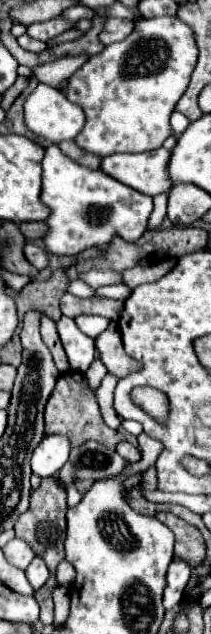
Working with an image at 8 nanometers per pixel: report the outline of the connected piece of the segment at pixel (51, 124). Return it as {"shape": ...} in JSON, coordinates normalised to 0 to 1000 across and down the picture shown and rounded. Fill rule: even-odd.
{"shape":[[[185,131],[118,159],[118,194],[156,210],[251,226],[289,226],[384,210],[403,178],[280,140]]]}

